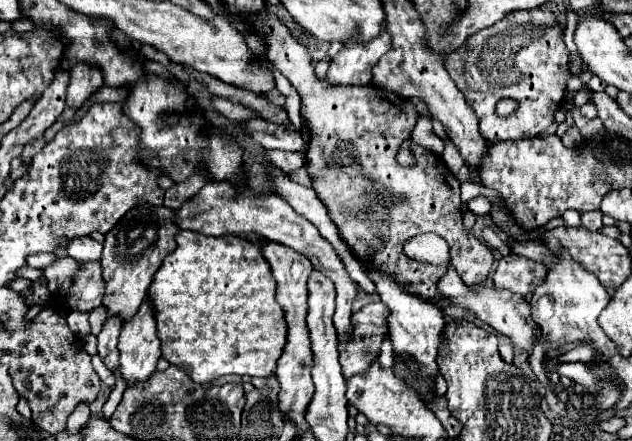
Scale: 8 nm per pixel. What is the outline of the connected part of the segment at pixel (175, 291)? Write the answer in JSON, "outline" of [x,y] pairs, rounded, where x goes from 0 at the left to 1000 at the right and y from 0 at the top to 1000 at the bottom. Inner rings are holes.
{"outline":[[[285,524],[278,551],[278,569],[259,587],[234,660],[247,701],[256,810],[288,832],[316,873],[335,868],[351,850],[427,855],[453,782],[456,737],[449,701],[437,683],[437,637],[411,560],[377,533],[329,537],[310,524]]]}

